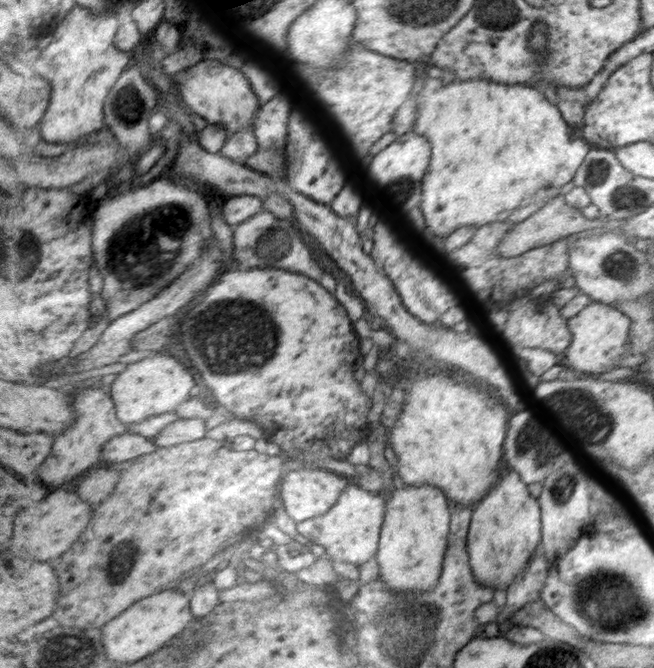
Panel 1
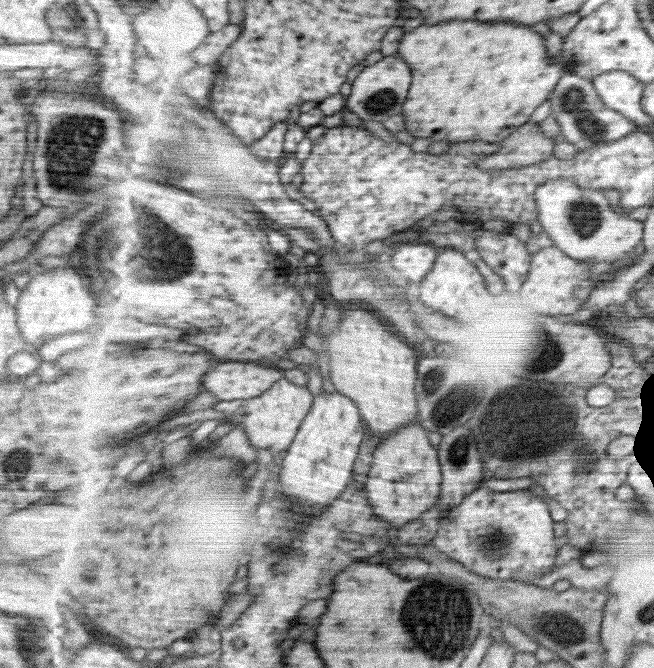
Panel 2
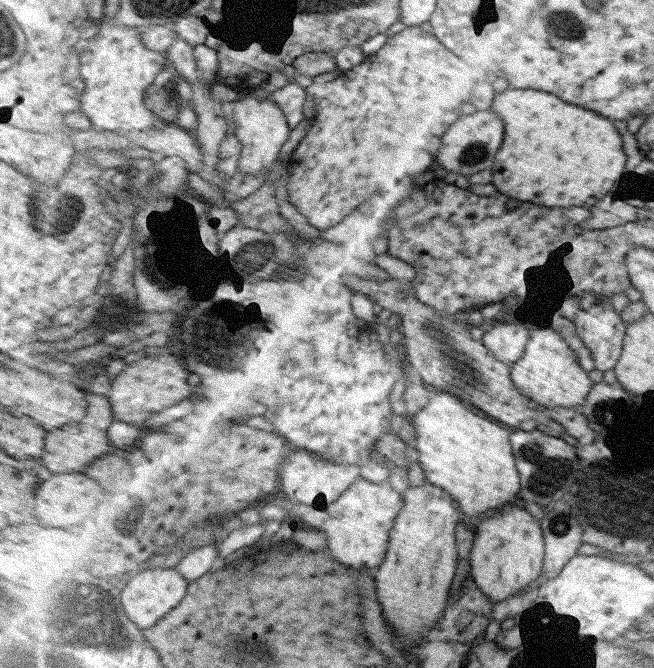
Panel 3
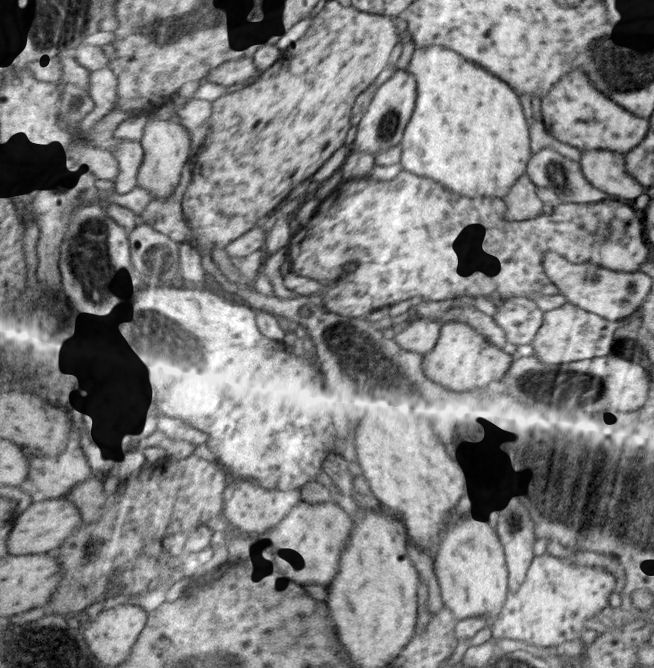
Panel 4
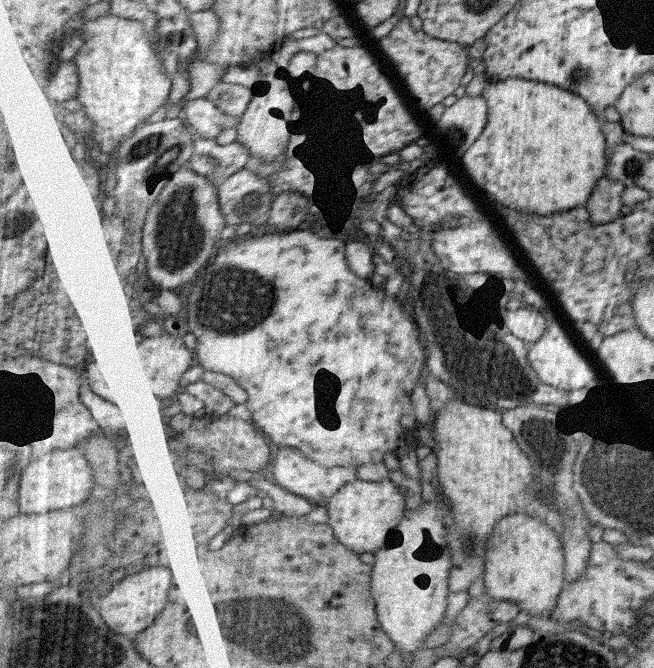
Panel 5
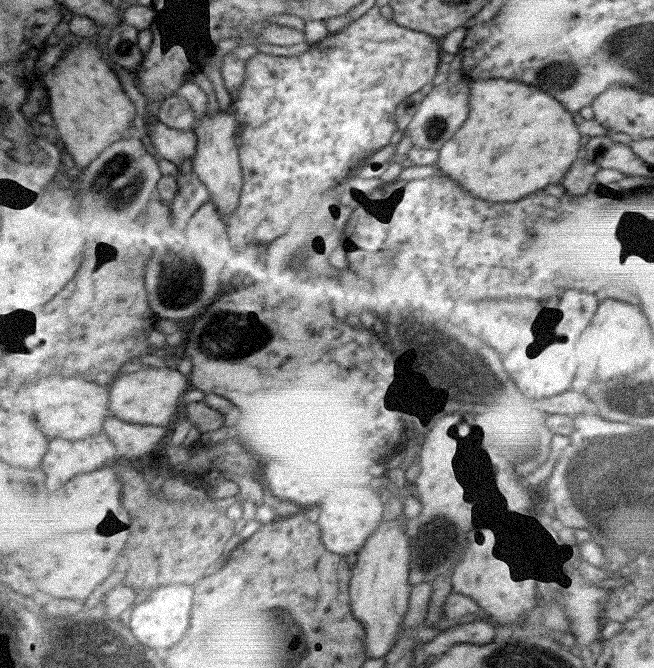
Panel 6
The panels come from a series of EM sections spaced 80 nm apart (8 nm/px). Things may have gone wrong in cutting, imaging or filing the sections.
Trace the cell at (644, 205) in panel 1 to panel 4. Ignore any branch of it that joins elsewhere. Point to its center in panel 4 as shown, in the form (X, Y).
(567, 181)

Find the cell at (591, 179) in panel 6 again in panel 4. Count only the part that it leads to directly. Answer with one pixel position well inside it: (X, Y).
(526, 204)

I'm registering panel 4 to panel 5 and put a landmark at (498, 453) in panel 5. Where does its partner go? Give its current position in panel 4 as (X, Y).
(432, 466)

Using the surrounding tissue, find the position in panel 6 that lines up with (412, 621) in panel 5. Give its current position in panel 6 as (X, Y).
(379, 607)

